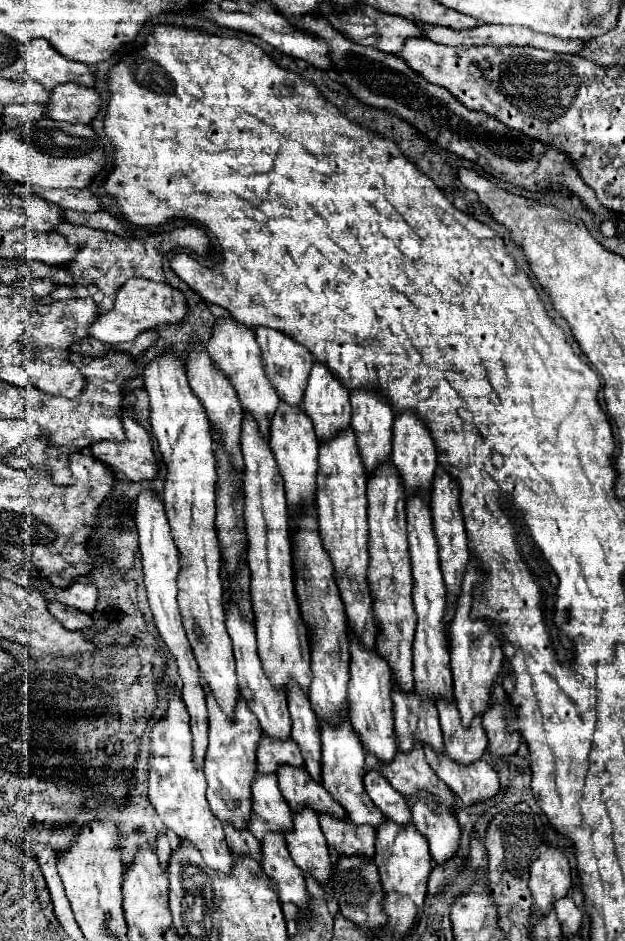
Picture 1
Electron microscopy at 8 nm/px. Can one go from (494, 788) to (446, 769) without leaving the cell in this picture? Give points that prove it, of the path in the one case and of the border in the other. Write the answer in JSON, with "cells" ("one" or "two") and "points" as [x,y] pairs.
{"cells":"one","points":[[468,781]]}

